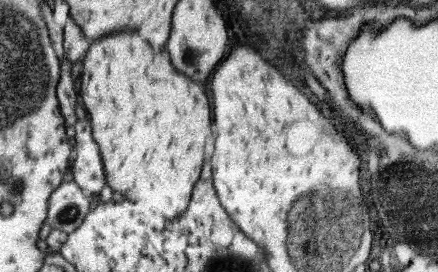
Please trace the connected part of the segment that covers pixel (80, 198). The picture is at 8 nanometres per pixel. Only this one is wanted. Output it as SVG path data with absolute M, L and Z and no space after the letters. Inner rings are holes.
M75 180L59 186L49 199L49 214L46 224L68 234L75 231L89 214L91 199L83 195Z

